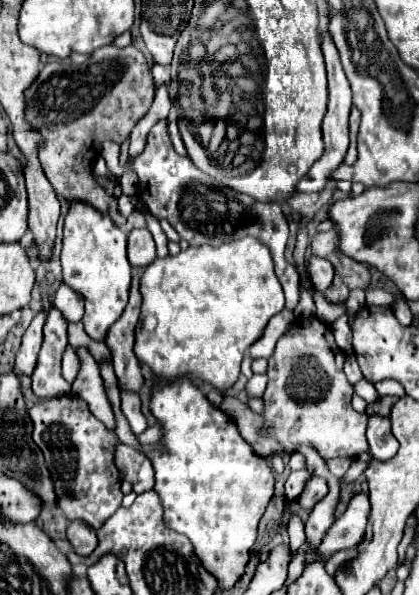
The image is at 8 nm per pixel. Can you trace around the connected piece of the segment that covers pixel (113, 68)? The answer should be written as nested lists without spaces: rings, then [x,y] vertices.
[[[113,45],[101,47],[93,51],[91,59],[85,65],[75,65],[71,59],[61,61],[49,61],[41,67],[37,79],[31,83],[31,87],[25,91],[25,119],[27,123],[43,135],[43,143],[39,145],[39,161],[43,165],[43,171],[55,191],[63,195],[69,201],[85,201],[91,203],[101,213],[109,215],[117,227],[125,227],[127,217],[119,213],[119,205],[115,197],[109,197],[105,189],[99,185],[99,181],[93,177],[93,163],[97,155],[101,153],[103,141],[117,141],[123,143],[135,123],[149,111],[153,103],[155,87],[151,79],[151,71],[147,67],[147,61],[139,49],[133,45],[125,49],[117,49]]]

